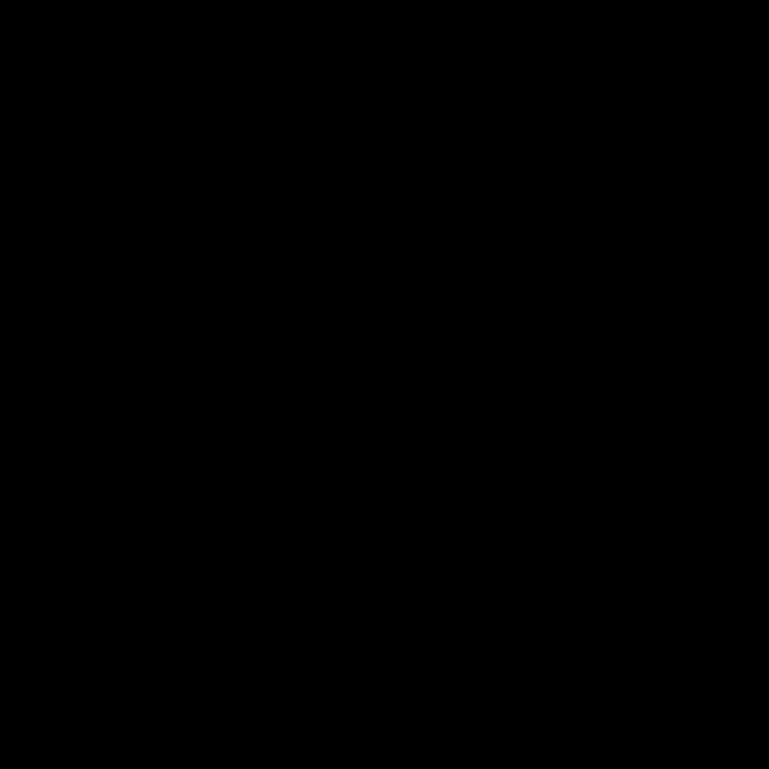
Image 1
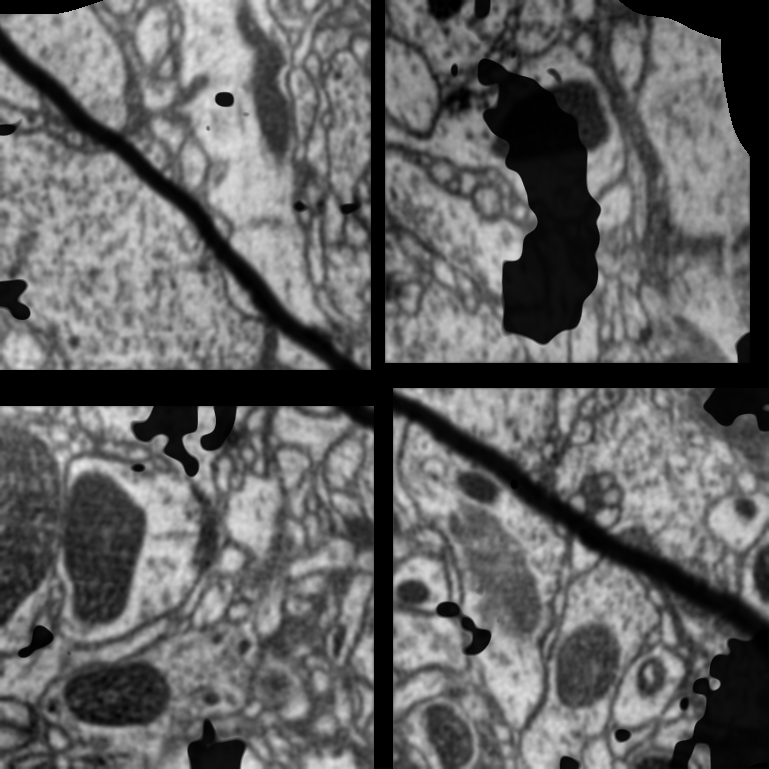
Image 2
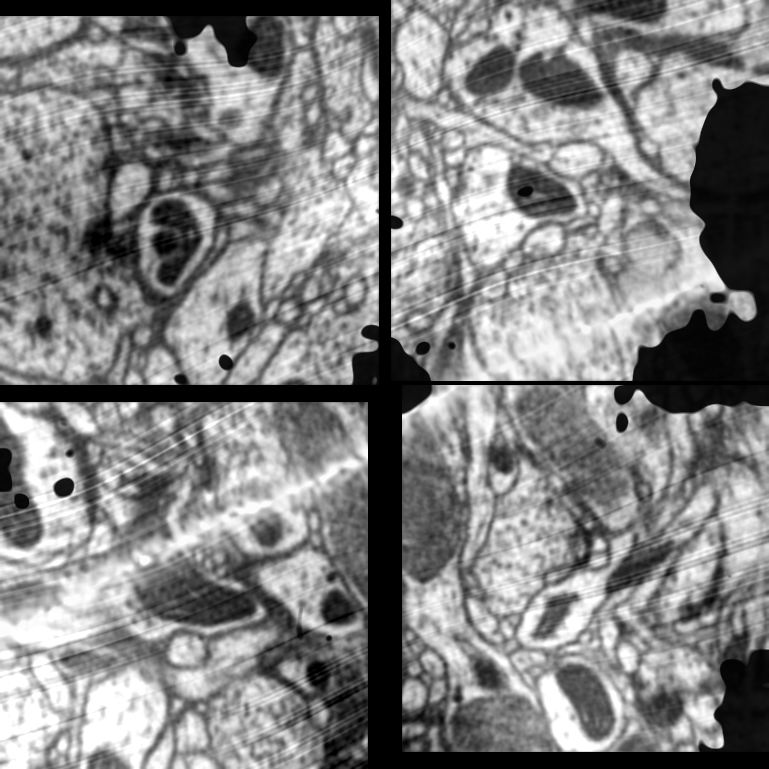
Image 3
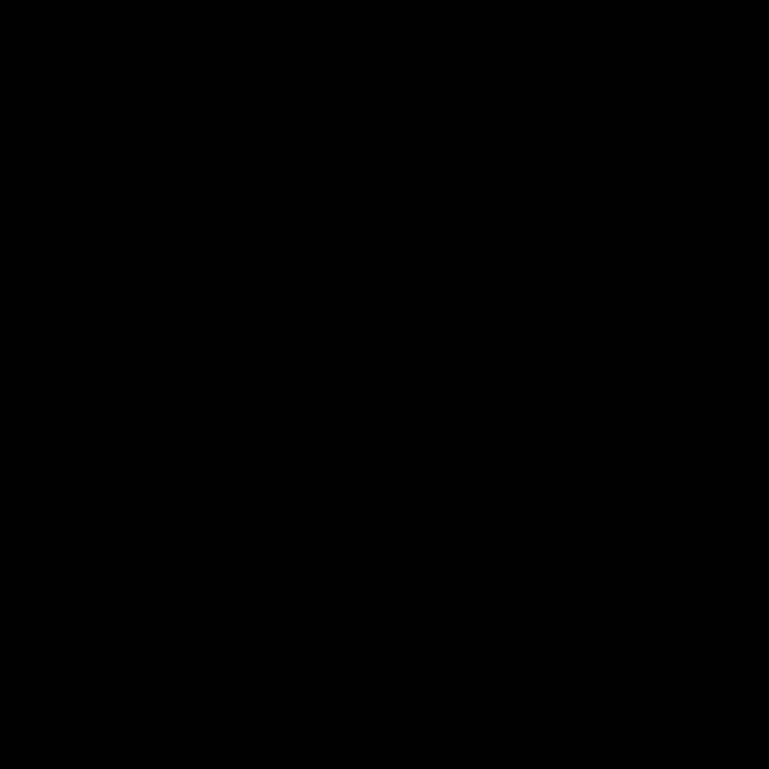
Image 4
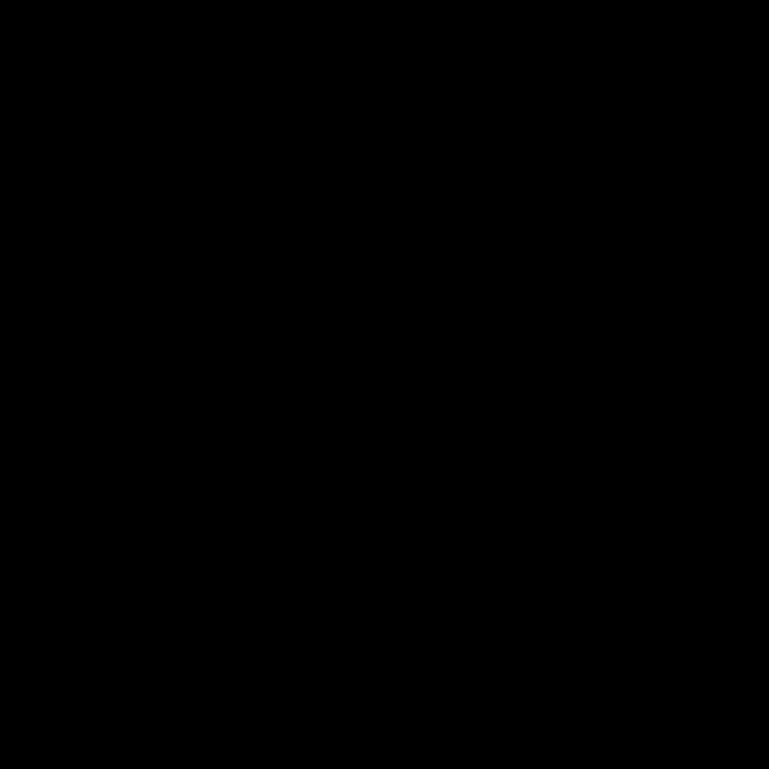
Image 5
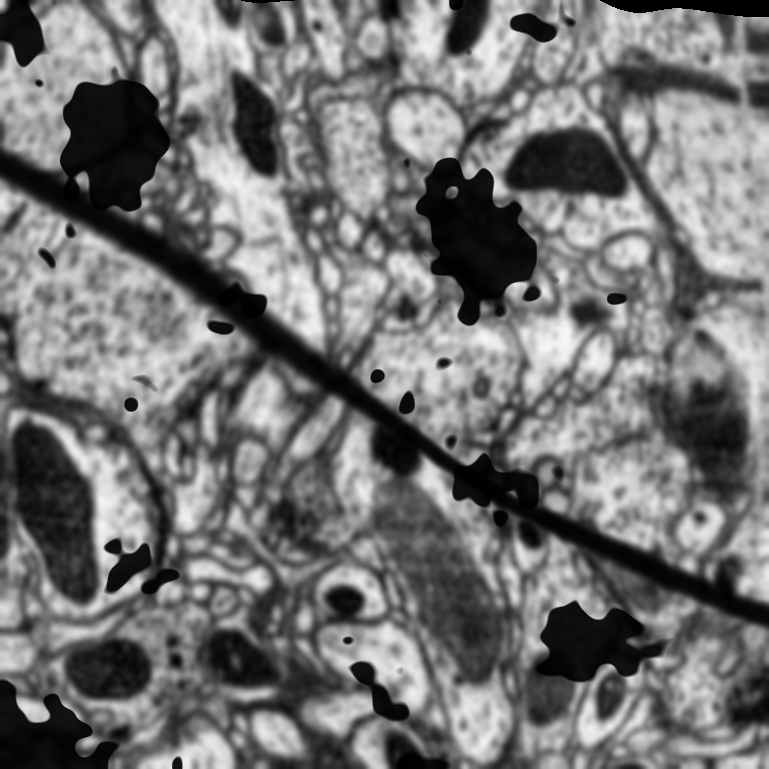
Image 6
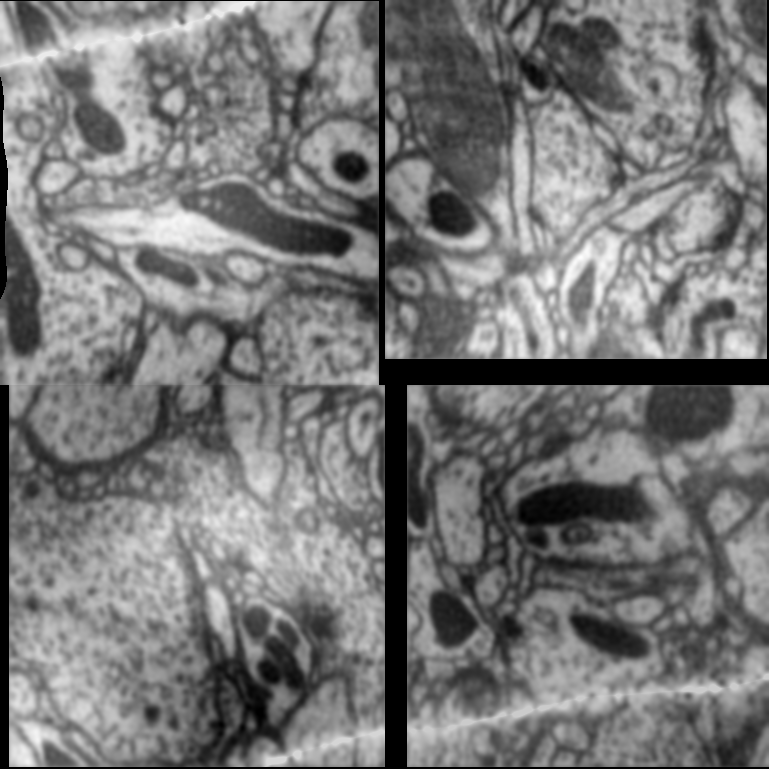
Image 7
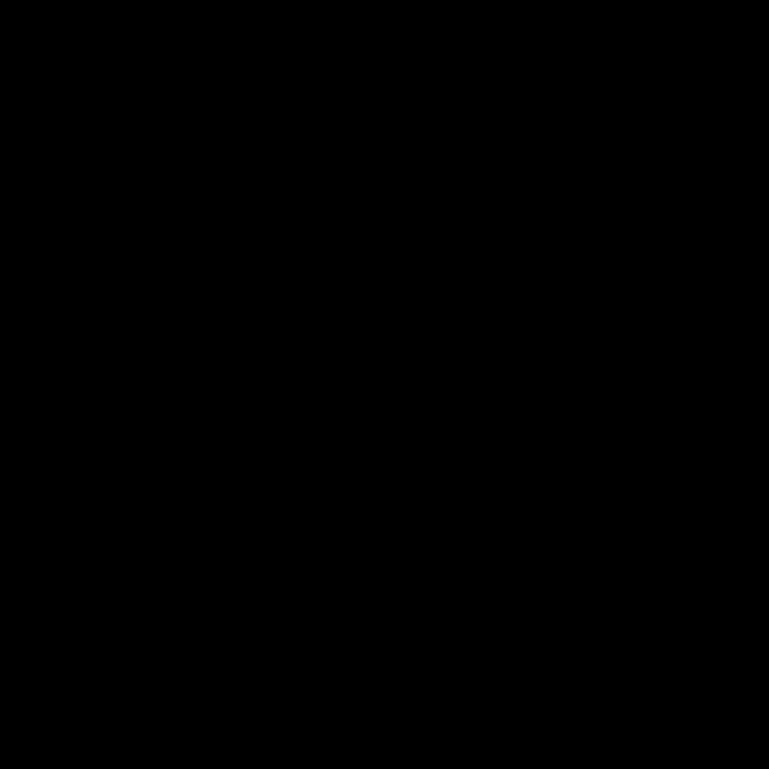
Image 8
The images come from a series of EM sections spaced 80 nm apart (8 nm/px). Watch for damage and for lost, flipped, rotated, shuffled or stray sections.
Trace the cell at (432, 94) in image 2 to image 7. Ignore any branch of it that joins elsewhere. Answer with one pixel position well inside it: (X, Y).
(457, 479)

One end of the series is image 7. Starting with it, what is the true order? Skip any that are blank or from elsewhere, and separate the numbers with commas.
7, 3, 6, 2

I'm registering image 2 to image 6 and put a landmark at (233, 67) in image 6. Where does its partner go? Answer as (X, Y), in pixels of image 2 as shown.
(241, 14)

